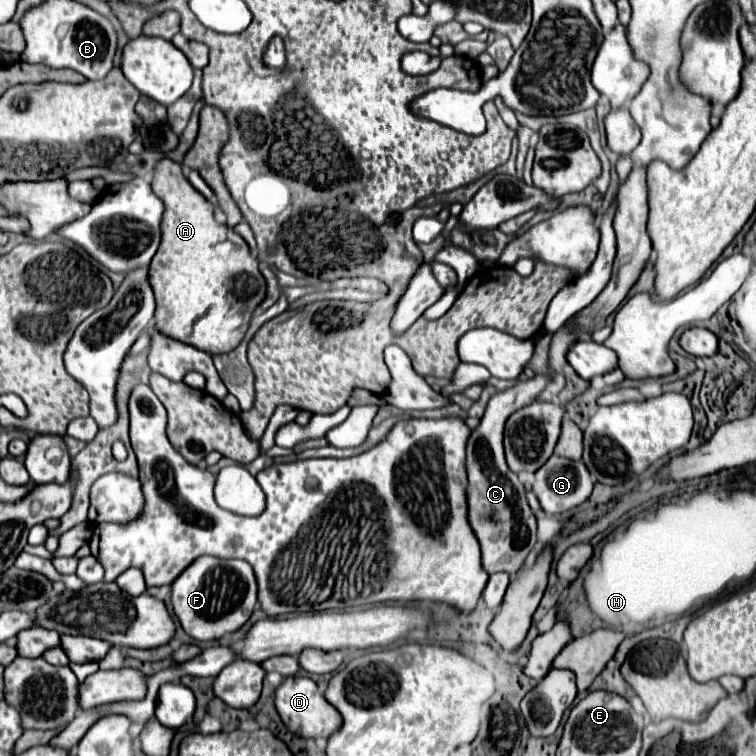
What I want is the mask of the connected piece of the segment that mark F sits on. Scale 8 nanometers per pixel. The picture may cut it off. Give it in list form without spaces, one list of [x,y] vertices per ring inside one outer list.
[[[202,555],[172,583],[172,607],[188,635],[198,641],[212,641],[228,631],[238,631],[250,619],[256,605],[256,589],[254,571],[246,561]]]

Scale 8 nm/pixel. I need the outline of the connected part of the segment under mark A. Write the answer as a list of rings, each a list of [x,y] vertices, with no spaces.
[[[160,159],[154,167],[152,191],[164,203],[162,213],[162,241],[158,253],[150,261],[148,281],[156,297],[156,313],[154,323],[166,335],[186,341],[208,353],[228,353],[238,347],[246,333],[246,325],[250,323],[252,311],[266,295],[266,281],[258,271],[258,259],[250,255],[250,247],[246,241],[234,233],[230,227],[216,223],[214,207],[190,185],[190,181],[182,175],[178,163],[170,159]]]

